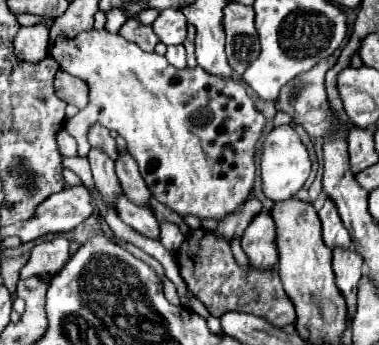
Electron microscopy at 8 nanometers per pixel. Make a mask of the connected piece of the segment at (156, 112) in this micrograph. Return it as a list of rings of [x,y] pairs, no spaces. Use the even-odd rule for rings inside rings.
[[[87,29],[73,39],[57,37],[49,55],[59,67],[89,85],[89,103],[73,119],[67,119],[65,129],[79,143],[79,157],[89,153],[87,131],[91,125],[101,123],[117,131],[125,141],[129,153],[137,159],[141,177],[163,205],[183,215],[197,215],[209,219],[223,219],[227,211],[235,211],[247,201],[255,179],[255,149],[265,127],[265,117],[255,109],[253,99],[247,95],[245,85],[233,77],[213,77],[201,67],[173,69],[163,55],[141,51],[137,43],[123,39],[119,33],[103,29]]]

